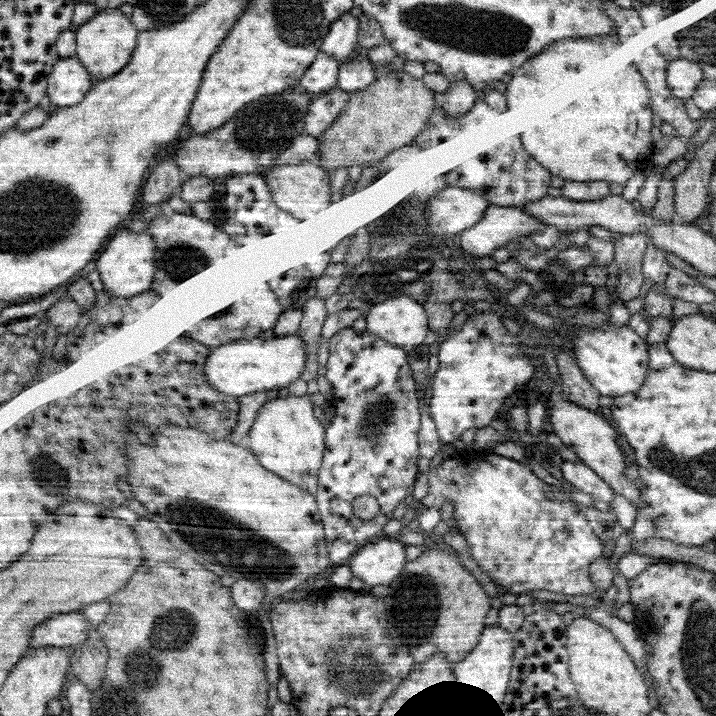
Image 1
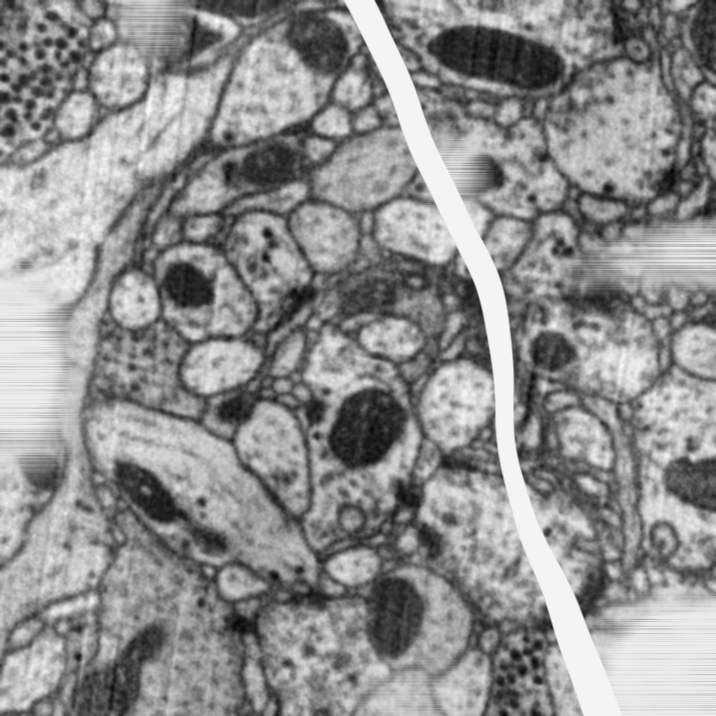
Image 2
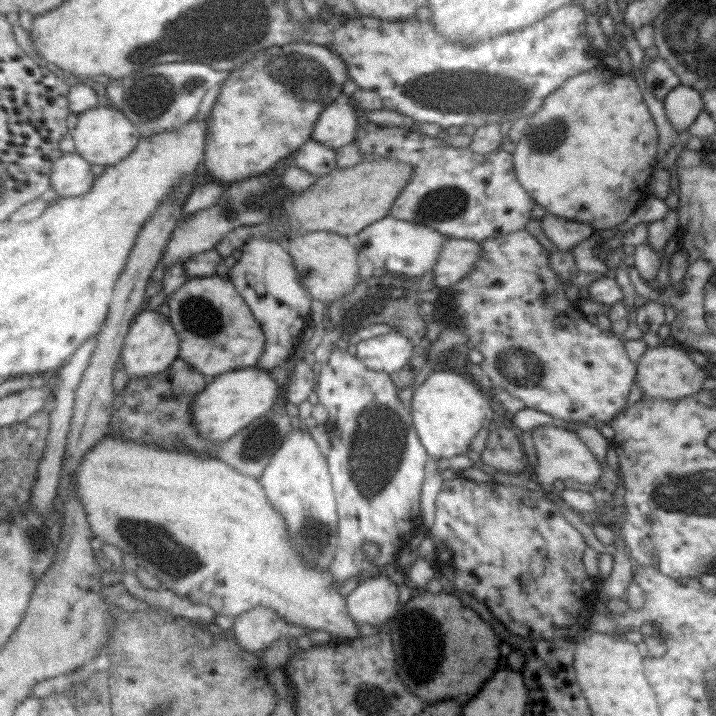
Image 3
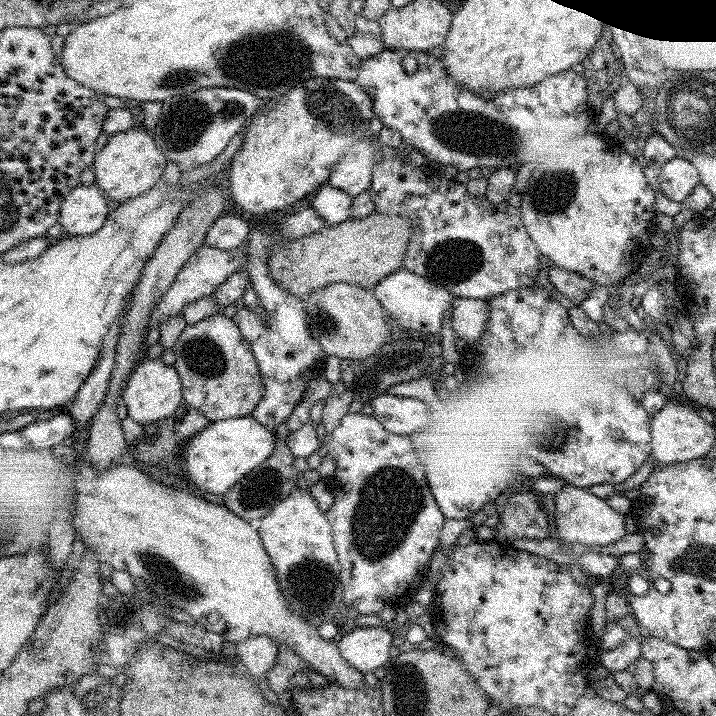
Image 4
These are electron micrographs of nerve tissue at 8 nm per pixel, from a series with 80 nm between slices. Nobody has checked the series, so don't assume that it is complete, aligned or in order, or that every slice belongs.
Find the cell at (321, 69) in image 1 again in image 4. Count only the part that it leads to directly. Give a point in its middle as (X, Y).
(334, 205)

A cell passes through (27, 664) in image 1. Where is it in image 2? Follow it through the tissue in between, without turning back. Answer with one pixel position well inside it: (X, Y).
(29, 675)

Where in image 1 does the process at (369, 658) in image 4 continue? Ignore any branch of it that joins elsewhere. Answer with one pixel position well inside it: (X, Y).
(378, 563)

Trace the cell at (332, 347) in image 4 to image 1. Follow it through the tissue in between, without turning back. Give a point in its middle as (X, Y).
(302, 190)

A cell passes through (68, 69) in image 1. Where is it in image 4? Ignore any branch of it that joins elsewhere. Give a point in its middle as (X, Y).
(86, 212)

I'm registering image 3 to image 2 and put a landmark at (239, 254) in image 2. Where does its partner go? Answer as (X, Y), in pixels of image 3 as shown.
(248, 285)

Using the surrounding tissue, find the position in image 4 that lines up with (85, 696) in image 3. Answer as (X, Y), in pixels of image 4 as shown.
(94, 715)

